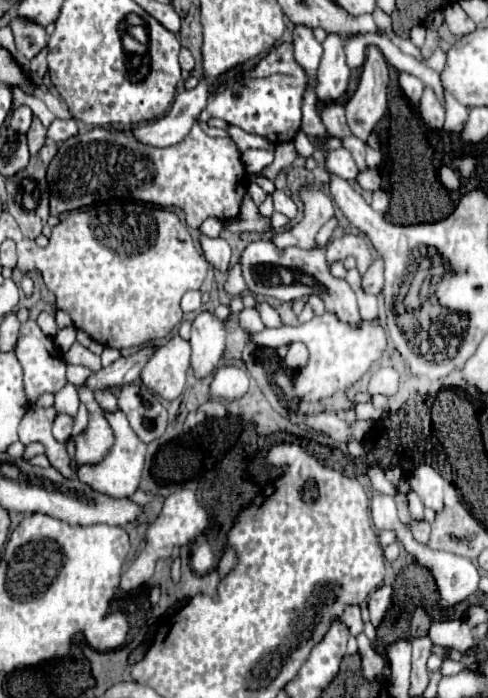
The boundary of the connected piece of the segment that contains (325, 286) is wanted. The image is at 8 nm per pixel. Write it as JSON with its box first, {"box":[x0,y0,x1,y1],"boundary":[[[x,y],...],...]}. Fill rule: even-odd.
{"box":[240,241,360,323],"boundary":[[[254,241],[254,243],[250,243],[244,249],[242,257],[240,257],[242,275],[246,279],[248,289],[252,293],[256,293],[256,295],[276,297],[280,301],[306,299],[308,295],[316,293],[326,303],[326,311],[336,313],[342,321],[360,323],[360,313],[358,313],[354,291],[350,289],[350,285],[344,279],[336,279],[328,271],[326,247],[328,245],[322,245],[322,247],[304,251],[304,249],[298,249],[298,247],[278,249],[270,241]]]}

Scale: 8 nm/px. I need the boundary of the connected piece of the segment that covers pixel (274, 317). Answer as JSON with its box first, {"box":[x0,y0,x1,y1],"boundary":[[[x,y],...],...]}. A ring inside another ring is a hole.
{"box":[256,302,282,328],"boundary":[[[258,302],[256,309],[259,312],[262,322],[266,328],[280,327],[280,325],[282,325],[280,316],[268,303]]]}

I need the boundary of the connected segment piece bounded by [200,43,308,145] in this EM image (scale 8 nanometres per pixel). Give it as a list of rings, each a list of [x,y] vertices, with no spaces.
[[[280,43],[266,57],[262,57],[254,69],[236,77],[230,87],[210,93],[208,103],[200,113],[200,121],[218,117],[248,133],[262,135],[274,145],[292,141],[300,129],[300,101],[306,81],[308,77],[304,69],[294,61],[292,43]]]

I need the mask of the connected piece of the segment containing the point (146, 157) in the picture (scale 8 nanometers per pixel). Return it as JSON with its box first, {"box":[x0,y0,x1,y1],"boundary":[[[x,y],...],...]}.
{"box":[48,123,250,229],"boundary":[[[194,123],[186,139],[162,151],[134,141],[126,131],[96,127],[74,135],[58,147],[48,167],[48,185],[52,215],[102,203],[106,197],[132,197],[162,207],[180,207],[186,213],[186,223],[198,229],[209,217],[221,221],[236,217],[250,179],[234,141],[208,137],[200,123]]]}

